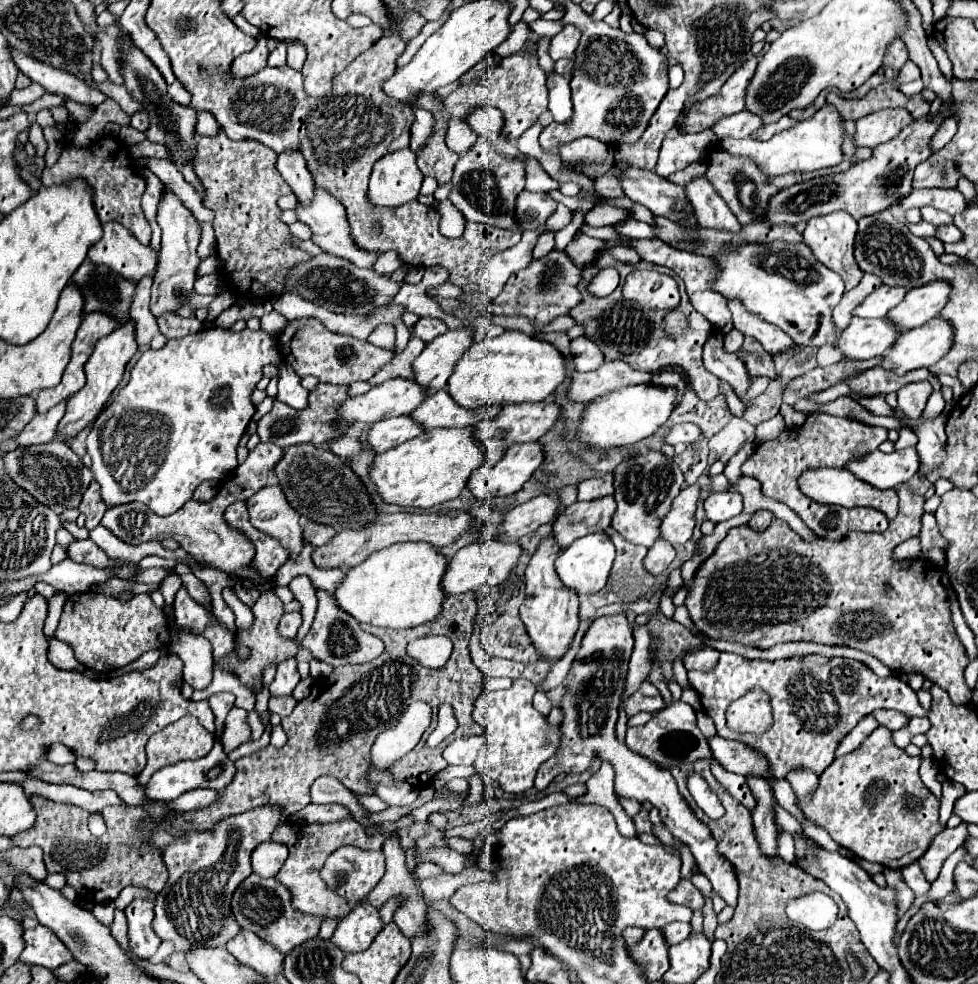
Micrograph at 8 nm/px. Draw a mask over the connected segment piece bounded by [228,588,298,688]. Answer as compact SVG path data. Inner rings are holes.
M274 588L262 592L262 596L258 598L258 602L252 606L252 612L254 612L254 616L256 616L252 628L250 628L248 632L236 633L234 650L230 656L228 656L228 658L232 658L232 662L234 662L234 664L228 664L228 668L234 670L234 672L240 676L240 680L242 680L246 686L250 686L250 688L252 688L254 680L262 676L262 670L264 670L264 666L266 666L268 662L278 664L278 662L284 660L284 658L296 656L296 650L298 650L298 648L296 648L296 642L294 642L292 638L284 638L284 636L278 634L278 622L280 622L280 616L284 614L284 604L282 604L282 600L276 596ZM238 644L250 646L250 650L254 652L254 656L250 656L250 660L246 660L246 664L242 664L242 662L238 660L238 653L236 652Z

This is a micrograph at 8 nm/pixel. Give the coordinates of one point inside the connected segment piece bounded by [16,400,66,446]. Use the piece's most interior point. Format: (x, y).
(42, 429)

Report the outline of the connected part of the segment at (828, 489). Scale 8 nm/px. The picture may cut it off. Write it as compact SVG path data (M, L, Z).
M820 468L814 472L804 472L804 476L800 478L800 486L802 490L818 502L826 502L826 504L840 504L846 508L854 508L854 506L868 506L868 508L876 508L880 512L886 514L888 520L894 520L898 514L898 494L896 490L880 490L870 486L868 482L856 478L850 470L846 468Z

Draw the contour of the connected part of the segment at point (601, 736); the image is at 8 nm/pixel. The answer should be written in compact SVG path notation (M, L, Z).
M626 614L602 616L592 622L588 632L584 634L580 652L572 662L574 678L566 686L566 696L560 706L564 710L562 720L562 744L548 762L536 774L536 790L544 790L558 774L562 772L582 772L590 766L592 758L598 754L602 760L610 760L616 770L616 794L622 798L634 798L638 802L652 802L660 810L662 824L682 842L690 844L690 850L696 858L698 870L710 880L712 890L732 908L736 908L738 900L738 876L734 866L718 852L718 844L710 832L710 828L700 822L692 808L686 804L682 794L678 792L676 780L670 772L658 768L650 760L630 752L626 744L616 740L614 726L618 720L618 706L624 692L624 680L628 672L628 662L632 656L632 626Z

